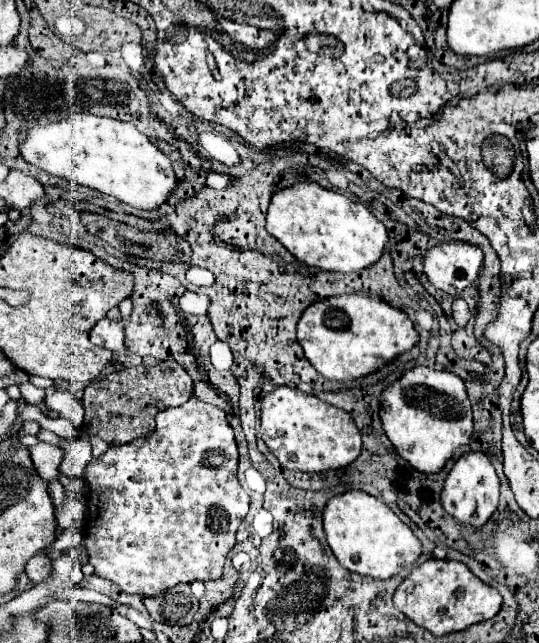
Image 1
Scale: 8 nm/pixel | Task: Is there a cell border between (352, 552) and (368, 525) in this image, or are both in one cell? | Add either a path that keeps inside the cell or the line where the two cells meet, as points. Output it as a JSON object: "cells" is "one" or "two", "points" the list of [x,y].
{"cells":"one","points":[[363,537]]}

